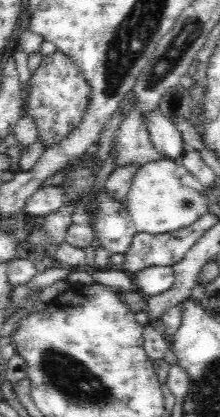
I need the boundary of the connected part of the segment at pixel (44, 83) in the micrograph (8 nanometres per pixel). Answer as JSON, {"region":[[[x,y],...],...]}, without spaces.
{"region":[[[55,50],[47,56],[43,56],[40,65],[30,75],[24,88],[21,86],[21,110],[19,119],[29,117],[34,122],[37,134],[36,139],[42,143],[42,149],[50,149],[52,145],[58,145],[60,141],[70,137],[78,125],[82,123],[86,109],[90,105],[90,91],[92,88],[86,82],[86,78],[65,53]]]}

